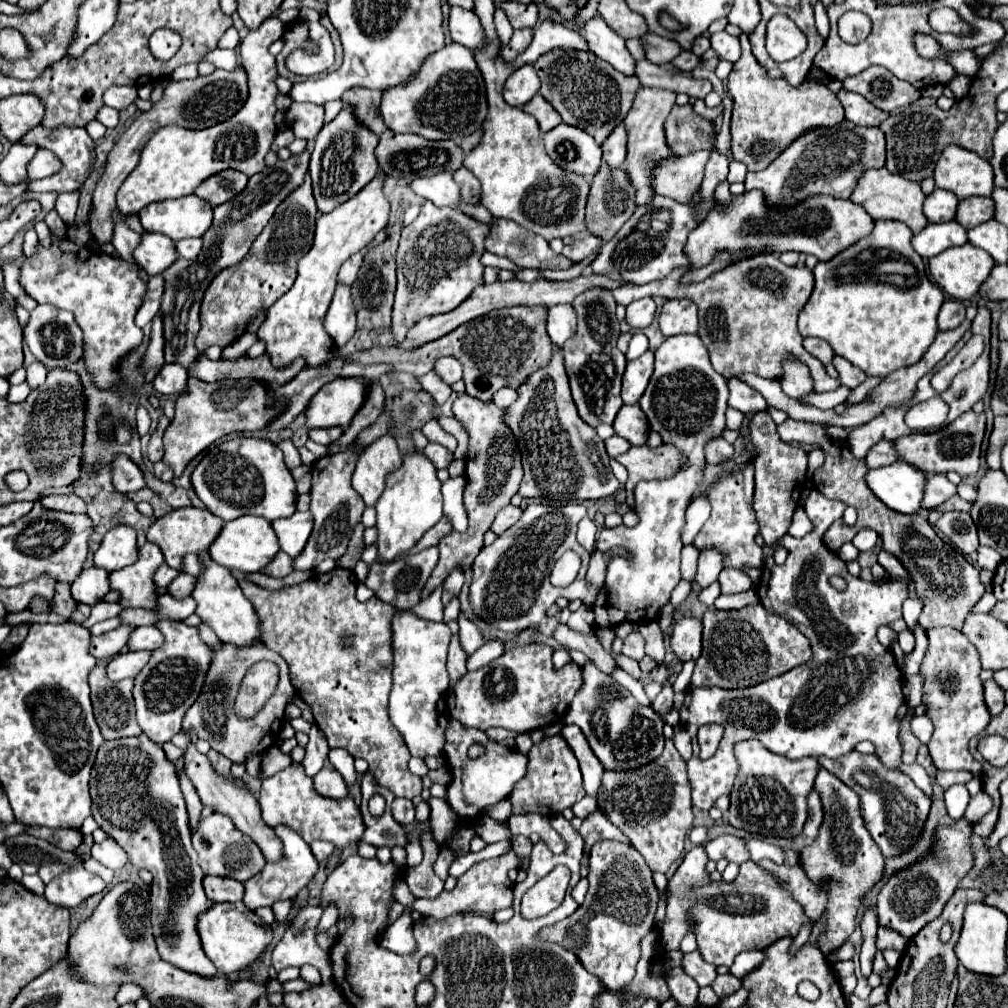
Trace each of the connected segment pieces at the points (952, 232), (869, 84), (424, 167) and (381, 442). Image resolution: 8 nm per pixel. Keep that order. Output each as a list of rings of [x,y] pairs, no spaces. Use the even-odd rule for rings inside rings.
[[[945,221],[945,223],[927,223],[925,229],[917,235],[913,235],[911,245],[913,249],[925,257],[931,259],[937,253],[967,243],[967,231],[957,221]]]
[[[869,67],[855,77],[847,77],[843,81],[843,87],[847,91],[863,95],[883,111],[895,111],[921,97],[913,85],[899,81],[889,69],[883,67]]]
[[[387,129],[379,137],[375,157],[379,161],[379,169],[385,175],[403,179],[403,181],[413,181],[415,177],[427,177],[427,175],[435,175],[441,171],[453,173],[455,169],[461,167],[463,151],[459,149],[459,145],[455,141],[427,141],[417,135],[399,135],[399,133]]]
[[[391,435],[375,439],[359,453],[353,473],[353,489],[363,497],[365,505],[375,505],[385,489],[385,475],[401,465],[401,451]]]

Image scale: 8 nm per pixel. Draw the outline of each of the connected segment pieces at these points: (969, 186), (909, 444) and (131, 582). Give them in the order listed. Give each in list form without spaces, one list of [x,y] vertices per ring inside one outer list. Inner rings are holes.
[[[947,145],[943,149],[933,179],[939,189],[947,189],[959,199],[971,195],[987,197],[993,191],[993,169],[989,161],[983,161],[977,153],[959,149],[959,145]]]
[[[973,411],[963,413],[947,427],[935,431],[935,433],[911,433],[907,437],[901,437],[899,441],[893,441],[895,453],[899,453],[899,459],[911,463],[913,467],[925,471],[925,473],[949,473],[957,471],[961,477],[973,475],[979,469],[979,453],[981,453],[981,441],[985,433],[985,415],[975,415]]]
[[[145,543],[139,549],[139,557],[135,565],[111,573],[109,587],[121,593],[119,605],[157,611],[159,597],[157,597],[157,585],[153,581],[153,575],[161,563],[163,563],[161,549],[153,543]]]

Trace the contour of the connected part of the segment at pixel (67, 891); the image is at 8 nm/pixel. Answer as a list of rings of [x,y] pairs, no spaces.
[[[77,859],[75,863],[69,865],[69,869],[65,869],[59,877],[47,883],[45,899],[53,905],[71,909],[83,903],[87,897],[95,893],[103,893],[105,889],[107,889],[105,881],[99,875],[83,869],[83,861]]]

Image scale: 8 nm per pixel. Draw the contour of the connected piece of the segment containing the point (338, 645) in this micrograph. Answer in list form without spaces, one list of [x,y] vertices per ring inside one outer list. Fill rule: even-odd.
[[[335,567],[321,577],[311,577],[299,585],[283,587],[277,591],[263,589],[253,581],[243,579],[243,595],[253,603],[259,617],[261,641],[287,661],[291,685],[295,687],[295,693],[311,707],[315,723],[325,733],[329,747],[347,749],[351,757],[365,759],[379,787],[389,789],[395,797],[413,799],[421,795],[421,777],[413,775],[407,769],[407,763],[411,759],[409,749],[387,713],[393,669],[391,617],[395,617],[395,607],[383,603],[377,597],[361,603],[355,599],[355,587],[355,573],[343,567]]]

